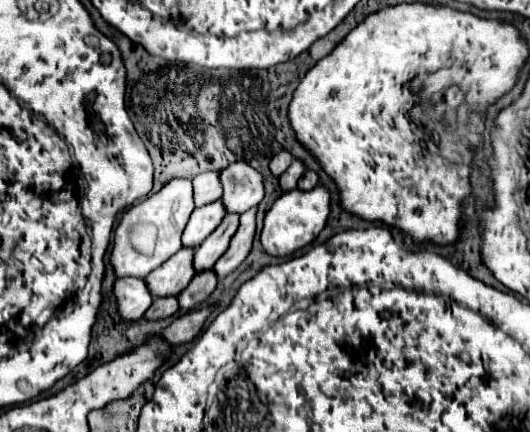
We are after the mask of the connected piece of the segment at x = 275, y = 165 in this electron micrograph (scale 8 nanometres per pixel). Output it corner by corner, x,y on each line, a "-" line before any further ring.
280,151
276,157
272,157
272,161
270,161
270,171
280,177
280,175
290,167
290,163
292,163
290,151

